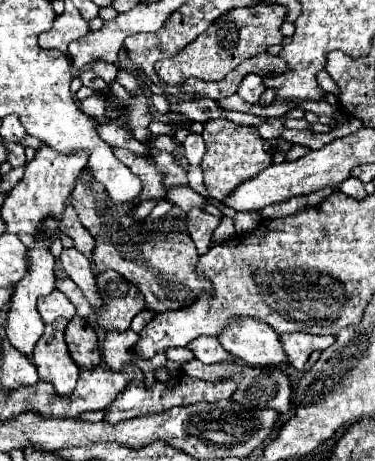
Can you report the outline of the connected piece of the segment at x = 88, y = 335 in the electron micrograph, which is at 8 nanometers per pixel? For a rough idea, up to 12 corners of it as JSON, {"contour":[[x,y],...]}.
{"contour":[[73,316],[65,328],[71,358],[81,370],[99,366],[97,334]]}

